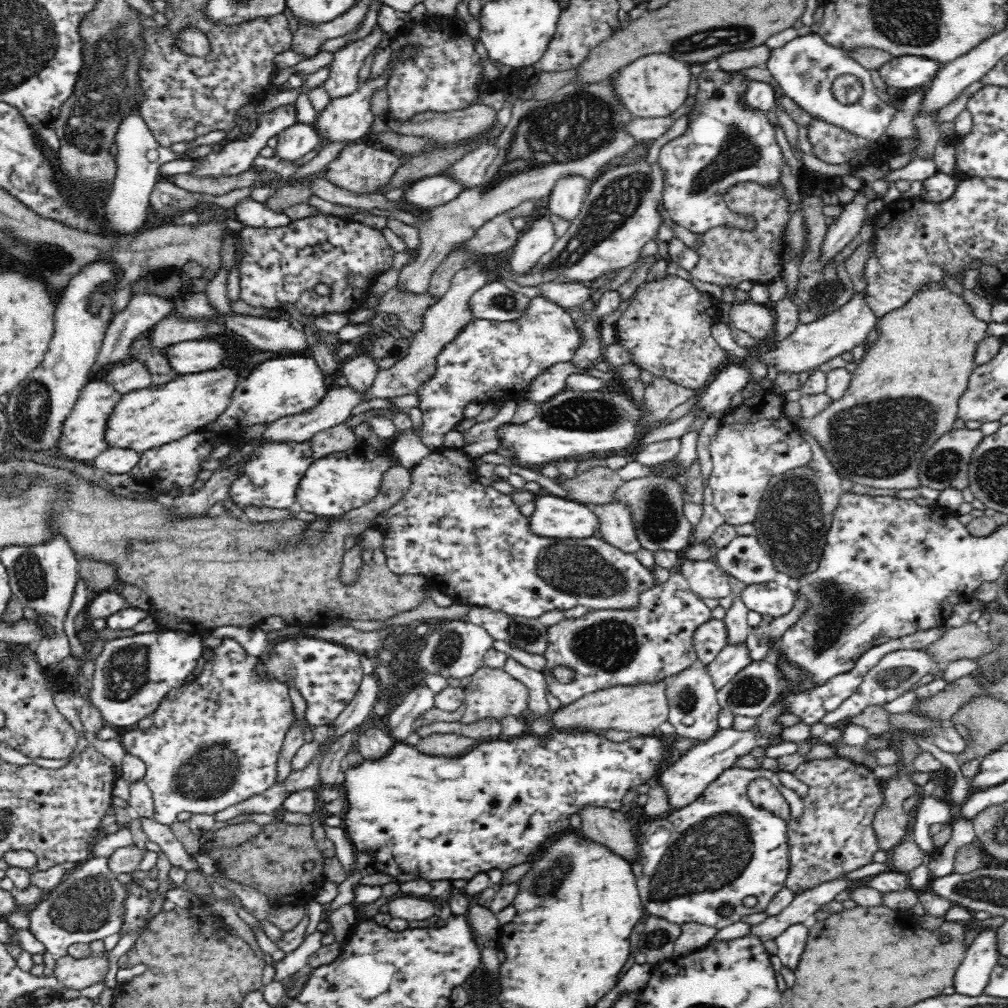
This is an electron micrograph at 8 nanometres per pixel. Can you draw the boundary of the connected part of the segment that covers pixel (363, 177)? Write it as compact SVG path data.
M354 142L351 145L344 145L338 155L326 165L323 178L336 188L349 190L352 194L366 194L388 182L390 176L401 164L401 156L394 151L374 149L366 143Z

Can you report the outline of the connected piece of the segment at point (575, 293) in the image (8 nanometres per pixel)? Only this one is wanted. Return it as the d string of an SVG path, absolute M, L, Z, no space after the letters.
M546 282L539 286L539 295L544 300L557 304L564 310L580 306L590 294L590 289L586 283L553 283Z

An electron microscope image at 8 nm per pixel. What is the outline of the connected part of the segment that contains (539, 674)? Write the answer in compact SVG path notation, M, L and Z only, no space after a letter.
M511 658L506 660L503 669L522 682L527 690L527 708L535 712L532 722L532 736L548 737L554 735L555 731L547 725L548 716L551 712L548 710L548 700L546 699L547 682L542 671L530 670L521 664L518 664Z

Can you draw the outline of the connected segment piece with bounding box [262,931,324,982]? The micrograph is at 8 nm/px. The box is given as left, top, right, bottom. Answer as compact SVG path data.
M316 931L306 936L301 946L298 946L296 950L292 950L292 952L286 953L286 956L280 961L275 962L269 952L262 951L266 965L275 964L276 966L277 974L274 980L289 982L296 972L304 969L309 964L309 959L323 946L321 944L323 935L323 933Z

